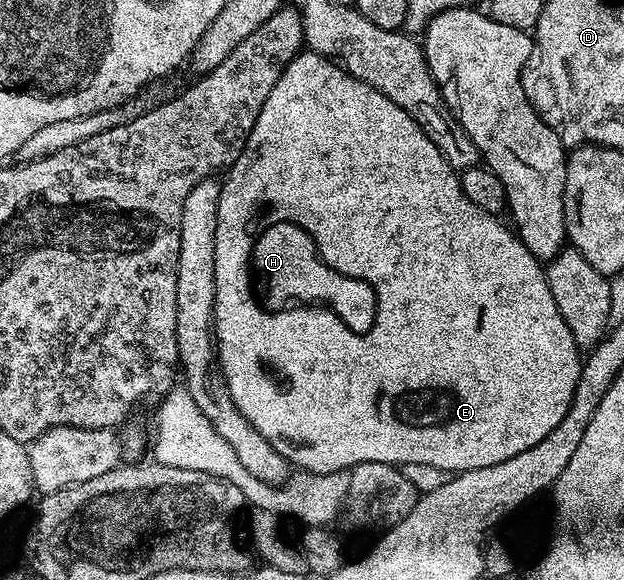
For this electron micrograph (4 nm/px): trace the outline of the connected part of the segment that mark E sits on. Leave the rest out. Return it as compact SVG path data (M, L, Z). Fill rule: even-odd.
M295 55L281 77L277 77L277 85L269 89L269 97L265 97L265 105L261 105L257 113L257 121L249 133L245 149L222 180L223 192L217 209L213 334L217 344L218 371L223 375L233 405L252 429L287 459L292 468L318 475L345 471L359 462L433 465L448 473L485 469L485 465L501 465L501 461L509 461L509 457L517 457L517 453L533 449L533 445L545 441L545 437L561 425L565 413L569 413L583 368L581 349L573 341L573 333L569 333L569 325L565 325L565 317L561 317L557 301L553 301L553 293L549 293L544 264L525 249L518 235L506 222L502 223L504 220L500 216L477 209L477 205L465 197L459 177L460 172L449 165L441 149L429 141L417 121L413 121L401 105L393 105L385 93L373 89L373 85L365 85L365 81L354 79L344 67L324 55ZM271 219L299 219L299 223L319 239L319 247L327 251L327 259L331 259L339 271L363 275L363 279L371 279L371 283L379 287L379 307L383 307L383 311L379 311L379 323L375 323L375 331L367 333L367 339L355 339L345 321L322 305L255 311L253 301L256 296L247 279L243 279L243 263L247 263L251 235L255 235L263 223L271 223Z

